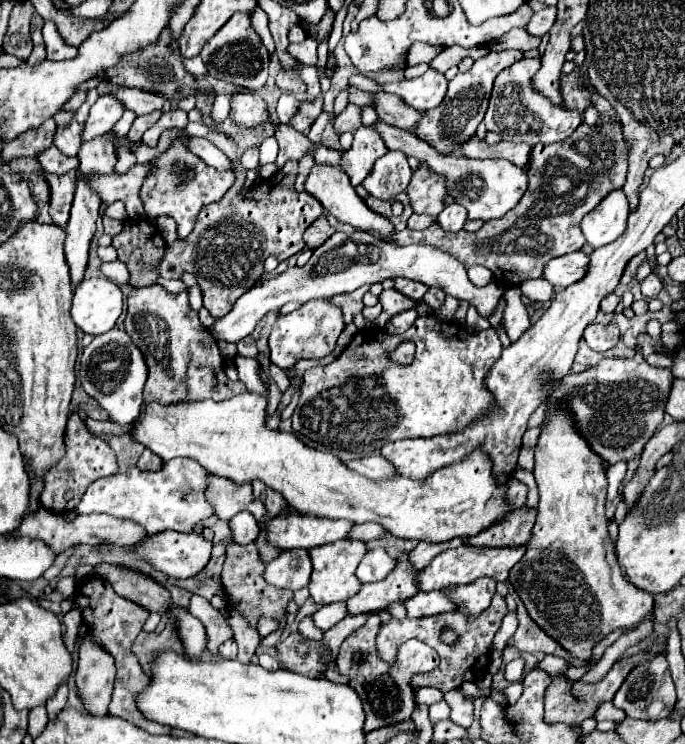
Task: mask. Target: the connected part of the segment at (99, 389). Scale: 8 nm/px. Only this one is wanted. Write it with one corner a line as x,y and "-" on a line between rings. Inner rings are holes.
111,329
97,335
89,347
83,349
79,377
83,389
97,399
113,423
133,423
143,405
143,385
147,381
147,365
141,351
133,345
129,335
121,329

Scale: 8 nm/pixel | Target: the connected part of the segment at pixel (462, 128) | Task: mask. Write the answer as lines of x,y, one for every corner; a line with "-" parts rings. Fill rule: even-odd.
505,49
501,53
499,51
489,51
485,57
477,59
475,65
467,73
457,73
457,77
453,81
449,81
449,91
447,91
443,103
437,109
425,113
423,121
415,129
415,135
419,139
431,143
437,151
441,151
445,155
453,153
457,149
457,145
467,141
475,133
477,125
481,123
481,119
485,115
485,109
487,109
487,101
489,101
493,81
499,75
499,71
523,57
524,53
520,50

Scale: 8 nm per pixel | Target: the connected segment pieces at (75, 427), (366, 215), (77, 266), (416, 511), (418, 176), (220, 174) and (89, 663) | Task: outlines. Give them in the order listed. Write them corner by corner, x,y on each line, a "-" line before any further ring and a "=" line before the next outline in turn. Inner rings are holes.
77,413
69,415
67,421
67,431
65,431
65,443
67,443
67,455
63,457
63,461
59,461
45,477
45,489
41,493
41,505
49,511
55,513
67,513
73,511
73,507
81,501
85,489
99,477
107,477
113,475
117,471
117,463
115,463
115,453
113,449
99,439
97,435
93,435
87,425
83,423
83,419
=
315,165
305,181
305,191
311,193
313,197
317,197
323,205
323,209
331,215
335,215
339,221
343,223
349,223
357,229
365,229
365,231
371,231
379,237
385,237
389,239
391,235
395,235
395,227
391,225
391,221
387,221
387,217
379,217
379,213
371,213
371,209
367,209
365,201
361,197
357,197
349,177
341,171
341,169
333,169
333,167
327,167
327,165
=
77,181
77,191
65,239
65,255
73,287
77,287
85,277
85,269
89,263
89,245
97,231
95,221
99,217
99,207
101,207
99,195
93,193
83,181
=
249,391
221,403
213,399
205,399
197,403
179,403
169,407
159,403
147,403
145,415
133,429
133,437
141,441
145,447
149,447
153,453
157,453
163,461
169,461
175,457
191,457
199,461
199,465
203,465
211,475
215,473
219,477
227,477
235,481
237,485
259,479
267,487
281,493
287,499
289,507
293,507
295,511
303,515
317,515
325,519
347,519
351,523
375,521
383,525
391,535
401,539
441,543
453,537
471,537
507,515
505,487
501,489
495,487
495,479
491,477
491,461
487,459
483,451
475,451
463,461
435,471
423,483
403,475
397,475
395,481
393,479
373,481
349,469
337,455
307,447
293,433
269,429
265,425
265,409
267,409
267,397
249,393
=
421,163
411,177
407,195
411,197
411,207
415,213
437,217
443,211
443,199
447,195
445,179
=
181,131
181,135
171,141
169,149
155,157
155,173
149,173
141,187
141,201
143,201
145,213
173,217
177,221
177,233
181,239
185,239
191,233
199,211
207,203
219,201
223,193
227,193
227,189
235,183
233,173
225,173
225,171
217,171
215,167
209,167
205,161
201,161
197,155
189,151
187,143
189,143
189,135
-
175,203
177,203
177,209
171,207
=
87,631
79,637
79,663
77,663
77,691
85,707
93,715
107,715
107,705
113,691
115,663
113,657
99,647
99,643

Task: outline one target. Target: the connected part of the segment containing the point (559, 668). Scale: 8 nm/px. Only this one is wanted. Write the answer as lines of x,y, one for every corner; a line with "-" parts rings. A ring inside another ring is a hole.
641,653
631,655
631,657
625,655
625,657
621,657
619,661
613,663
613,667
609,669
609,673
607,673
601,681
597,681
597,683
585,683
585,681
581,681
581,679
579,679
579,681
573,681
573,679
569,679
569,677
565,675
567,669
571,667
565,659
555,657
555,655
547,655
543,661
539,661
539,663
535,665
537,669
549,673
549,677
551,677
551,683
549,683
549,687
545,689
545,719
547,719
549,723
581,725
583,719
591,717
601,703
613,699
613,695
615,695
617,689
621,687
623,679
627,677
627,673
629,673
639,661
643,661
643,659
645,659
645,657
641,657

